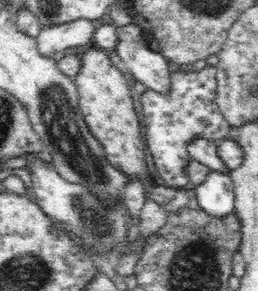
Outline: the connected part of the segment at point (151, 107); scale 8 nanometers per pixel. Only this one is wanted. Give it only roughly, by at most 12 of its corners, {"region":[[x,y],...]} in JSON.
{"region":[[216,67],[172,71],[145,89],[147,150],[168,187],[190,181],[187,144],[234,132],[216,103]]}

